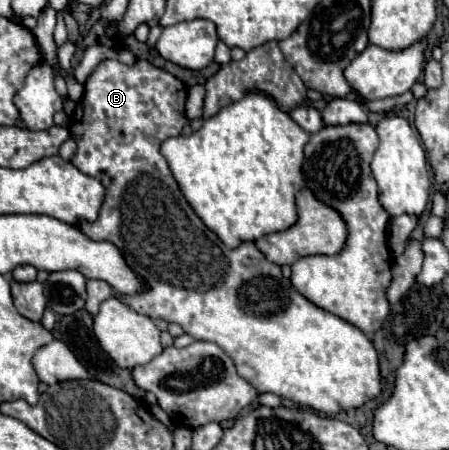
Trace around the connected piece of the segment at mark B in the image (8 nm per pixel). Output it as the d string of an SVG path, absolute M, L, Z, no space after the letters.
M105 59L89 75L85 95L71 115L69 133L77 143L77 153L71 163L81 173L95 177L107 191L97 221L81 221L77 227L89 239L113 243L125 263L145 283L145 291L135 295L115 293L117 299L141 315L181 325L197 341L219 345L233 359L237 373L259 393L275 393L325 415L349 411L377 397L381 391L379 361L365 333L305 299L281 275L281 267L267 261L253 243L247 241L235 249L227 249L181 195L159 147L165 139L181 135L181 129L189 123L185 117L185 101L187 87L171 73L147 61L137 61L137 65L129 67L117 59Z

